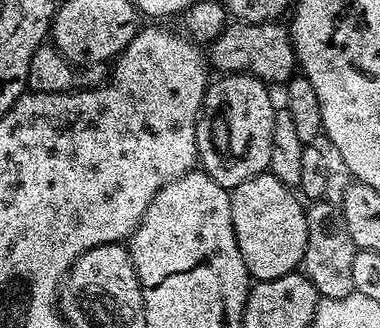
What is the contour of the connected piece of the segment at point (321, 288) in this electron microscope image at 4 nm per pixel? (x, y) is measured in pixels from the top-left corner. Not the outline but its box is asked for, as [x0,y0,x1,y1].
[301,201,359,299]

